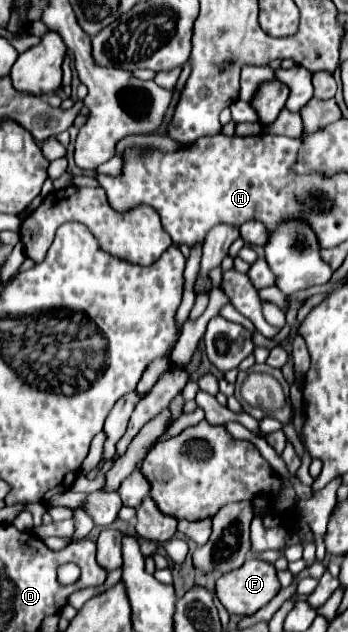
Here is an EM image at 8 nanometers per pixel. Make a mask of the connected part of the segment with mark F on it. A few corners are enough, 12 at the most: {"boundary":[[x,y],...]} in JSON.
{"boundary":[[248,559],[216,581],[230,615],[254,615],[280,591],[276,567]]}

